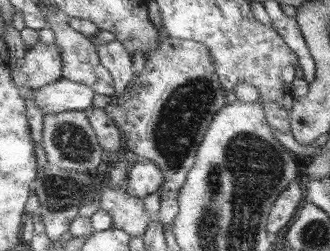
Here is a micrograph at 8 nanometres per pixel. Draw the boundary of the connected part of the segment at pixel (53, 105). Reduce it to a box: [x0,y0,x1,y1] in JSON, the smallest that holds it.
[33,78,95,113]

